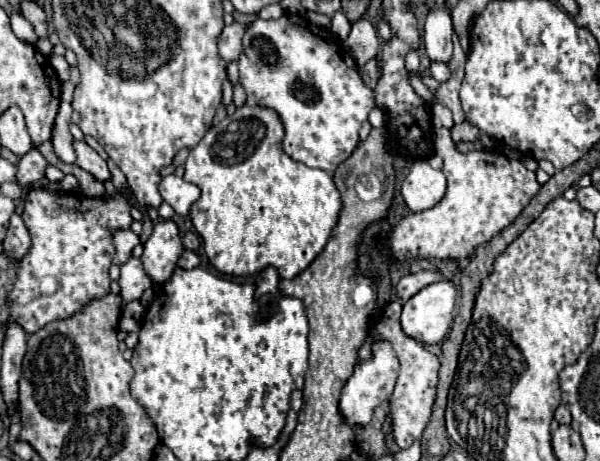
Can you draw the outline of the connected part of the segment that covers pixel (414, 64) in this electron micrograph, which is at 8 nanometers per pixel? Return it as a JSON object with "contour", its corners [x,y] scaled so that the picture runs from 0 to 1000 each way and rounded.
{"contour":[[[685,106],[677,119],[675,143],[680,156],[698,163],[700,158],[700,124],[698,115],[692,106]]]}

